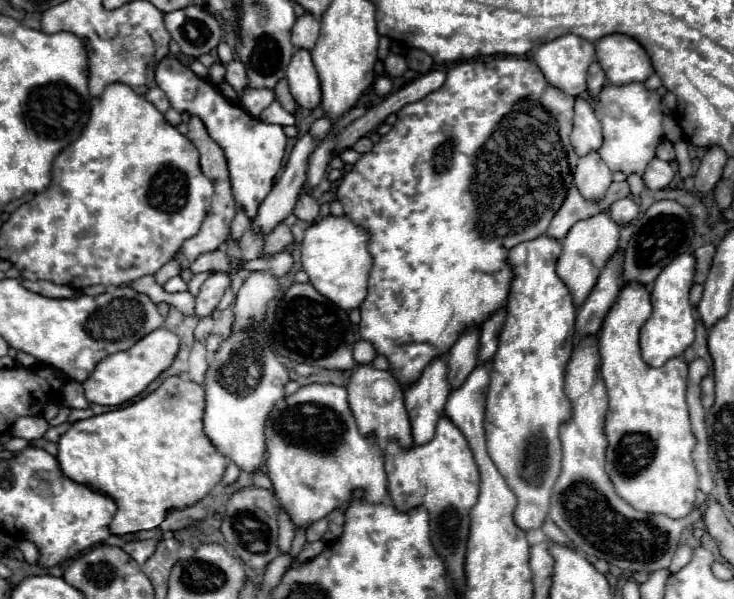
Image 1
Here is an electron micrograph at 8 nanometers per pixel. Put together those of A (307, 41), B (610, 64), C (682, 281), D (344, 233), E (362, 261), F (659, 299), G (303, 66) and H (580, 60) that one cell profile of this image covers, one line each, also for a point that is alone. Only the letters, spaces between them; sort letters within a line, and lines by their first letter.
A
B
C F
D E
G
H

